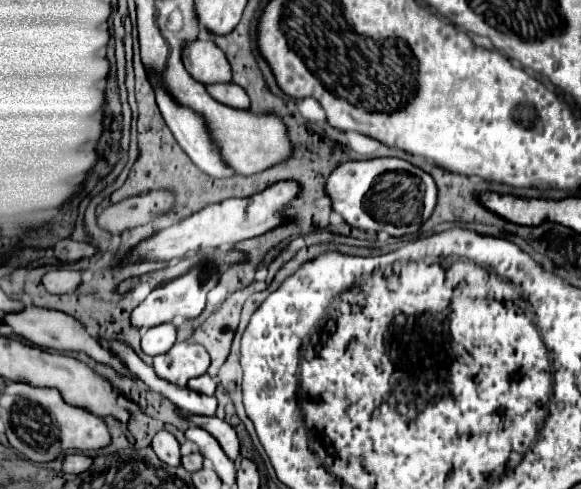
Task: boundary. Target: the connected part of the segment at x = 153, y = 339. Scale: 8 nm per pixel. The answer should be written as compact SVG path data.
M165 322L161 326L153 326L141 336L141 348L149 356L163 354L175 344L175 336L177 336L177 328L175 328L173 322Z

